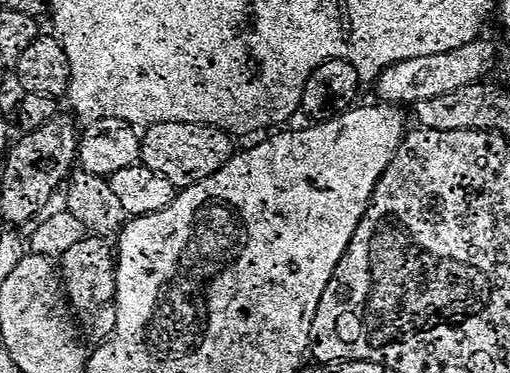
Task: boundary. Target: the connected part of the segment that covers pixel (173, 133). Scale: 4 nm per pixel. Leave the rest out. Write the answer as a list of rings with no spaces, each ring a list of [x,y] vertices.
[[[162,122],[151,125],[143,133],[143,138],[143,163],[150,170],[158,170],[158,174],[166,174],[166,178],[170,178],[180,190],[218,174],[218,170],[225,168],[234,155],[233,137],[213,124]]]

